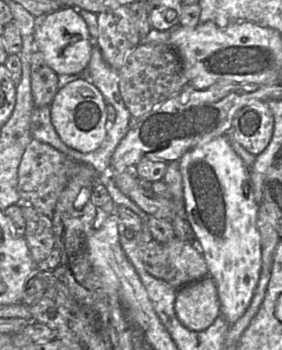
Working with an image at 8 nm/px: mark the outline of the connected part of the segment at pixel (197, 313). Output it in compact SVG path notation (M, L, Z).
M207 276L178 290L175 313L192 331L207 329L221 314L221 304L214 280Z

